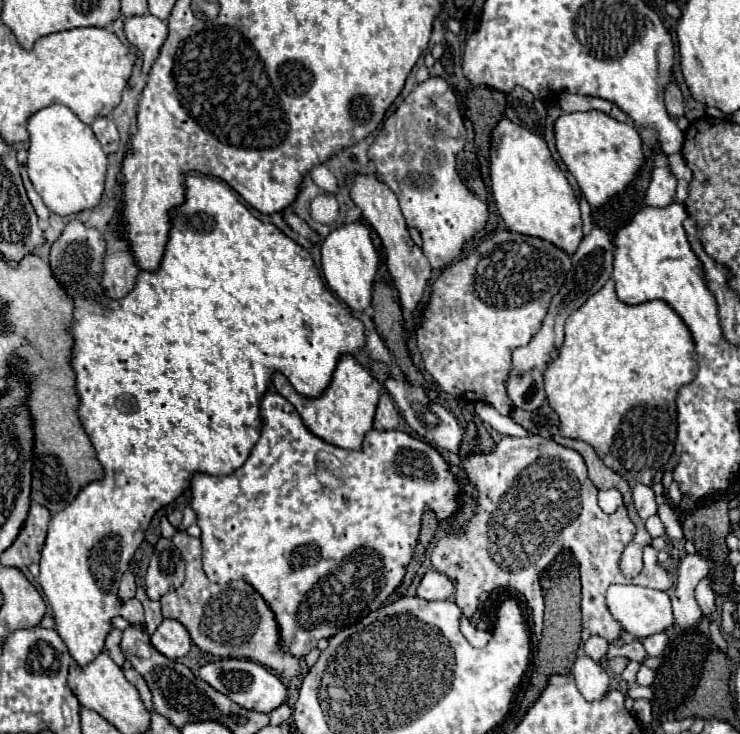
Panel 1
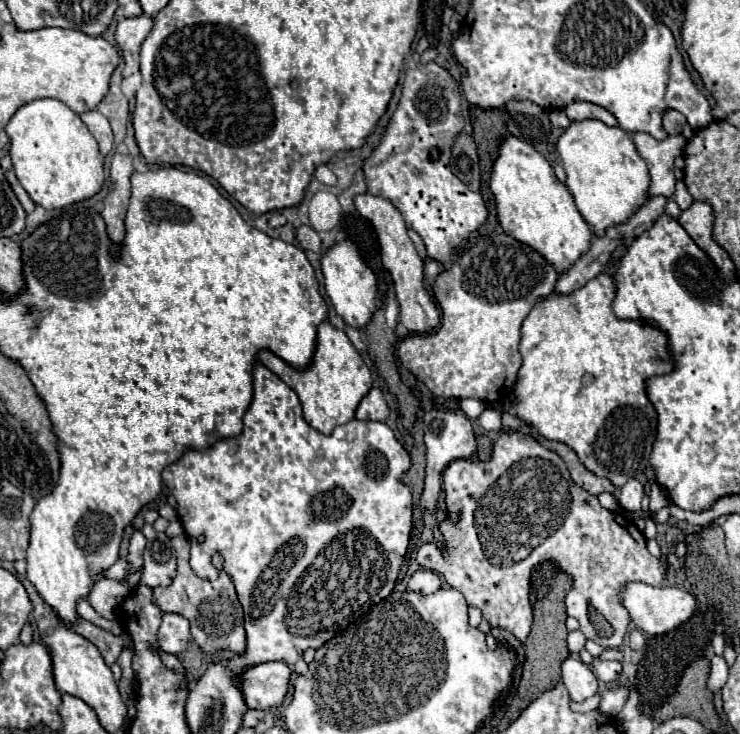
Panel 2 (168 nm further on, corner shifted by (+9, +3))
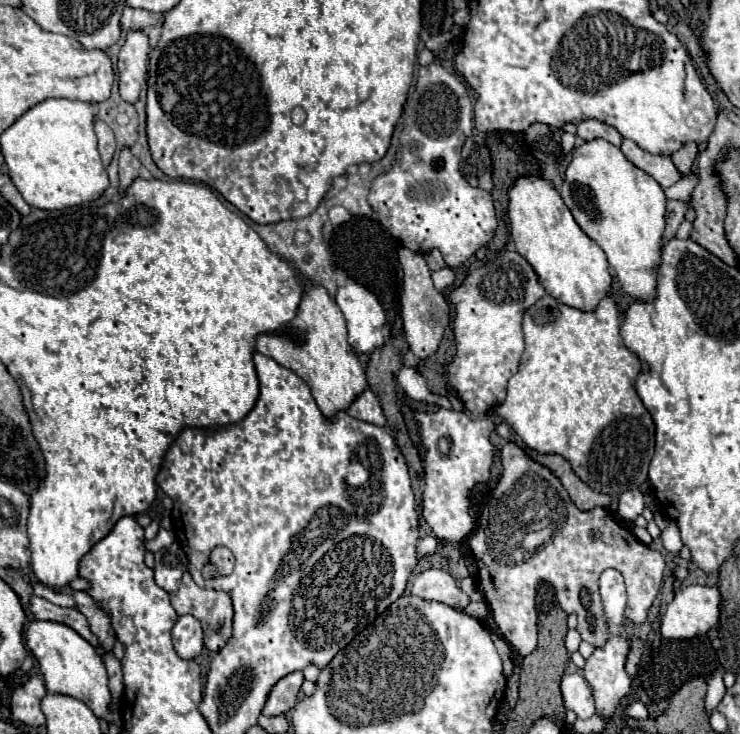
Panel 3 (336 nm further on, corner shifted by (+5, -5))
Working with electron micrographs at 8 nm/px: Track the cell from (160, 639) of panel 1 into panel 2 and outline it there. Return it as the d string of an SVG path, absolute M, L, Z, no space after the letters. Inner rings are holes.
M164 614L162 626L158 632L158 642L160 648L168 654L180 654L186 650L188 642L192 640L190 636L190 624L184 616L180 614Z

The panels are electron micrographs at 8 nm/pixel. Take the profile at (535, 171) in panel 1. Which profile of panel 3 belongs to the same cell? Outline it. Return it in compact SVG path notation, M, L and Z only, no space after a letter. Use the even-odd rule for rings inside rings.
M536 174L520 176L508 190L508 218L516 252L532 264L550 296L580 310L594 310L610 294L612 276L606 254L576 224L552 180L538 178Z

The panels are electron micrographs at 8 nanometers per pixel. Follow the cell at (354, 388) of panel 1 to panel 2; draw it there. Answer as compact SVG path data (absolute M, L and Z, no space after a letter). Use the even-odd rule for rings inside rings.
M328 320L320 322L316 334L316 350L306 368L294 368L286 364L280 356L274 356L270 350L260 350L258 360L278 374L300 398L304 408L304 420L320 430L322 434L330 434L338 424L346 424L354 418L354 412L372 386L372 374L362 356L354 350L352 342Z

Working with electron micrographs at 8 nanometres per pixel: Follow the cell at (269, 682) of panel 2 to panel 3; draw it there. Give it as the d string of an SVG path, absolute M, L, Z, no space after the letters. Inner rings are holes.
M292 672L288 676L280 678L268 692L262 714L264 716L280 716L280 714L286 714L288 710L292 710L296 706L296 698L298 698L302 680L304 680L302 672Z

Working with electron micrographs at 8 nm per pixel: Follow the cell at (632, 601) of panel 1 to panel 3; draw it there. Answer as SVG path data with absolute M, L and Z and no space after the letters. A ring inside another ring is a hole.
M686 586L676 592L660 618L660 636L668 640L694 638L716 626L720 592L716 586Z

